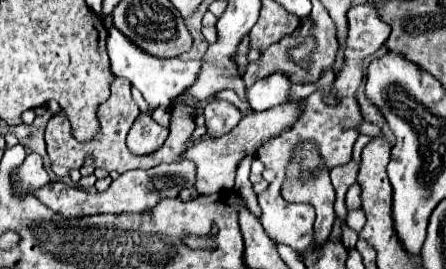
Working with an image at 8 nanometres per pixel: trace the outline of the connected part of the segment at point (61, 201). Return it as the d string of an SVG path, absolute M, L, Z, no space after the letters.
M183 160L175 164L159 164L147 170L129 170L123 172L117 180L111 182L111 186L105 192L89 192L77 186L65 186L65 182L51 182L35 196L49 206L53 212L65 216L65 218L79 218L79 216L89 216L89 214L139 214L139 212L149 212L159 204L163 198L177 198L181 190L195 186L195 172L197 166L193 160Z

